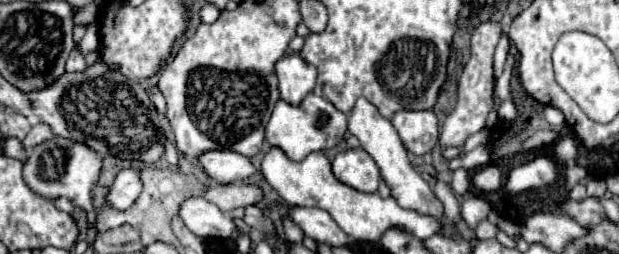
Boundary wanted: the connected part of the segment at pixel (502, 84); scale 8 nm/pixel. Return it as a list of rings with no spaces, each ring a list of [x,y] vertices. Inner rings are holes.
[[[511,45],[503,75],[497,79],[497,93],[499,93],[499,101],[505,101],[505,99],[510,96],[509,85],[516,54],[517,50],[515,46]]]

